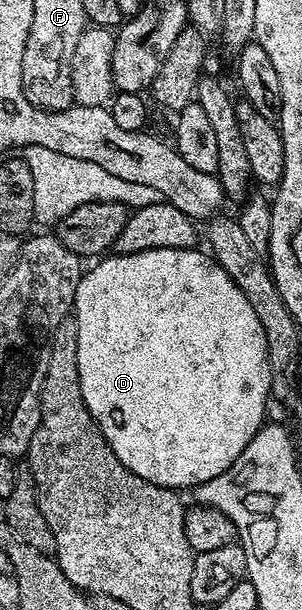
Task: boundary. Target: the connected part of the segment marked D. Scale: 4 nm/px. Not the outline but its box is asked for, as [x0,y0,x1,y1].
[74,249,272,488]

